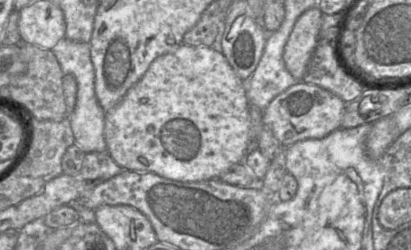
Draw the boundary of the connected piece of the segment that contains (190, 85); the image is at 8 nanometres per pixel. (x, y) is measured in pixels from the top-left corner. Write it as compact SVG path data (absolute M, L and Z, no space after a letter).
M181 44L175 51L157 57L142 78L128 90L123 99L105 113L104 125L107 152L124 170L155 173L161 177L180 182L219 178L231 166L242 162L251 149L249 101L246 95L245 81L235 73L224 54L211 46L193 47Z

